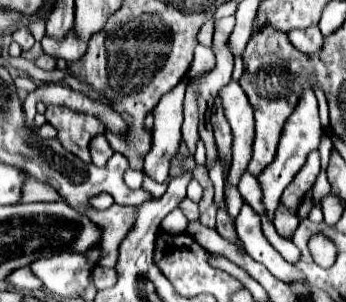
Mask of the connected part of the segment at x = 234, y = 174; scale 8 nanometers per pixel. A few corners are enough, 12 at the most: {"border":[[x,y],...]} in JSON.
{"border":[[236,81],[222,87],[224,111],[232,125],[234,161],[230,183],[252,157],[254,115]]}

